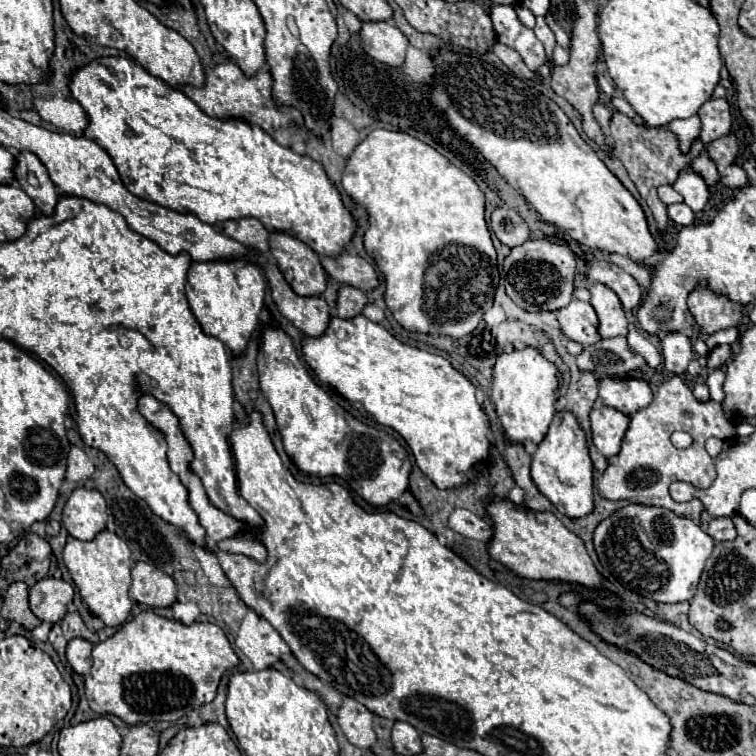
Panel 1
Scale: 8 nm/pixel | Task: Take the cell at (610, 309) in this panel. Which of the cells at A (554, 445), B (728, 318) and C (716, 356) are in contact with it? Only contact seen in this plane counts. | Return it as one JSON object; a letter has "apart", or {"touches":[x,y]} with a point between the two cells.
{"A":"apart","B":"apart","C":"apart"}

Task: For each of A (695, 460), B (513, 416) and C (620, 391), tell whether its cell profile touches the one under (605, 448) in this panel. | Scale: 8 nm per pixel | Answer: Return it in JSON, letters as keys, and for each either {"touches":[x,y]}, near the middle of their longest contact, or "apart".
{"A":{"touches":[622,439]},"B":"apart","C":{"touches":[613,408]}}

